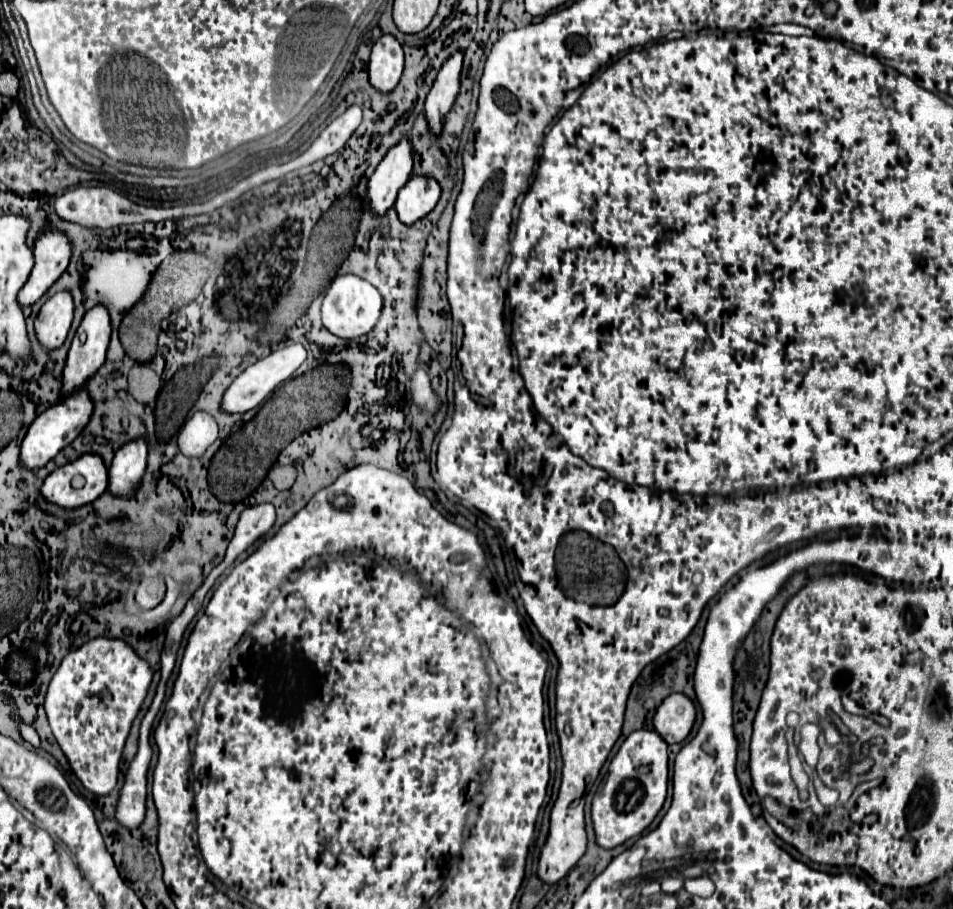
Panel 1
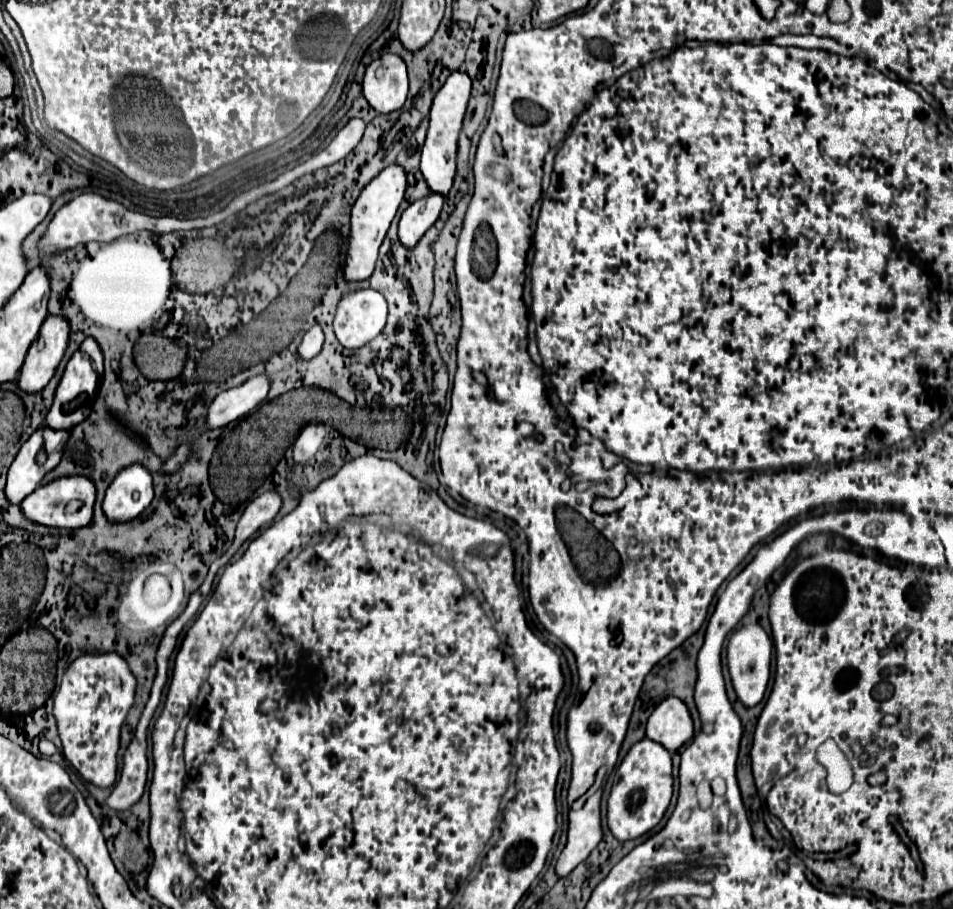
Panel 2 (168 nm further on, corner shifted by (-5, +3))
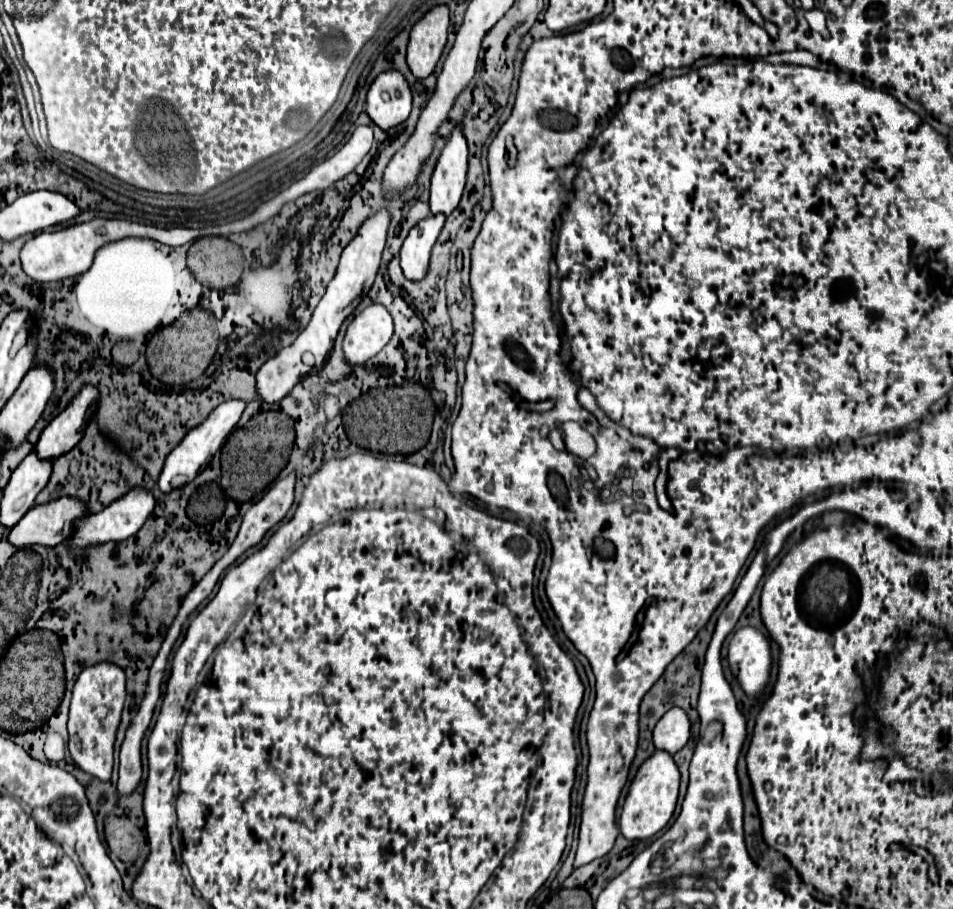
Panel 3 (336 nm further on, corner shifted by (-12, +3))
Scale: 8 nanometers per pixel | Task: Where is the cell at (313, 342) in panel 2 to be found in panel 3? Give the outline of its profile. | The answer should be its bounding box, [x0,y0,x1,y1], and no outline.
[256,207,390,403]

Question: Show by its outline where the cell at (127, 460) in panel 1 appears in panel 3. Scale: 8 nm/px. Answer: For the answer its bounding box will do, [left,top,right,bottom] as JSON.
[68,485,156,547]

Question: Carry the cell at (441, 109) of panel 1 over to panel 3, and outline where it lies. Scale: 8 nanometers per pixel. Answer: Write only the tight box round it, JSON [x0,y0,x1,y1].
[430,123,468,213]

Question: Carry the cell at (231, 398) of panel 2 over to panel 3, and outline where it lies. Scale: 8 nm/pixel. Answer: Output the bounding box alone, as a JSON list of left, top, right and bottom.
[158,399,246,491]

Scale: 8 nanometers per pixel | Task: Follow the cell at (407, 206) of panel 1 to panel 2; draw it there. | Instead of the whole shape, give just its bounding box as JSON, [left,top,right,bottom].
[399,195,443,249]

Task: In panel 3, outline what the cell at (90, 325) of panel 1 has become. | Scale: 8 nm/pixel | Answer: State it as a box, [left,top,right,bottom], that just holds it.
[36,383,98,459]

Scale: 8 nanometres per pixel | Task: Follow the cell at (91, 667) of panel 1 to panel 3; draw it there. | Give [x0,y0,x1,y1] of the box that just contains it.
[68,661,126,781]

